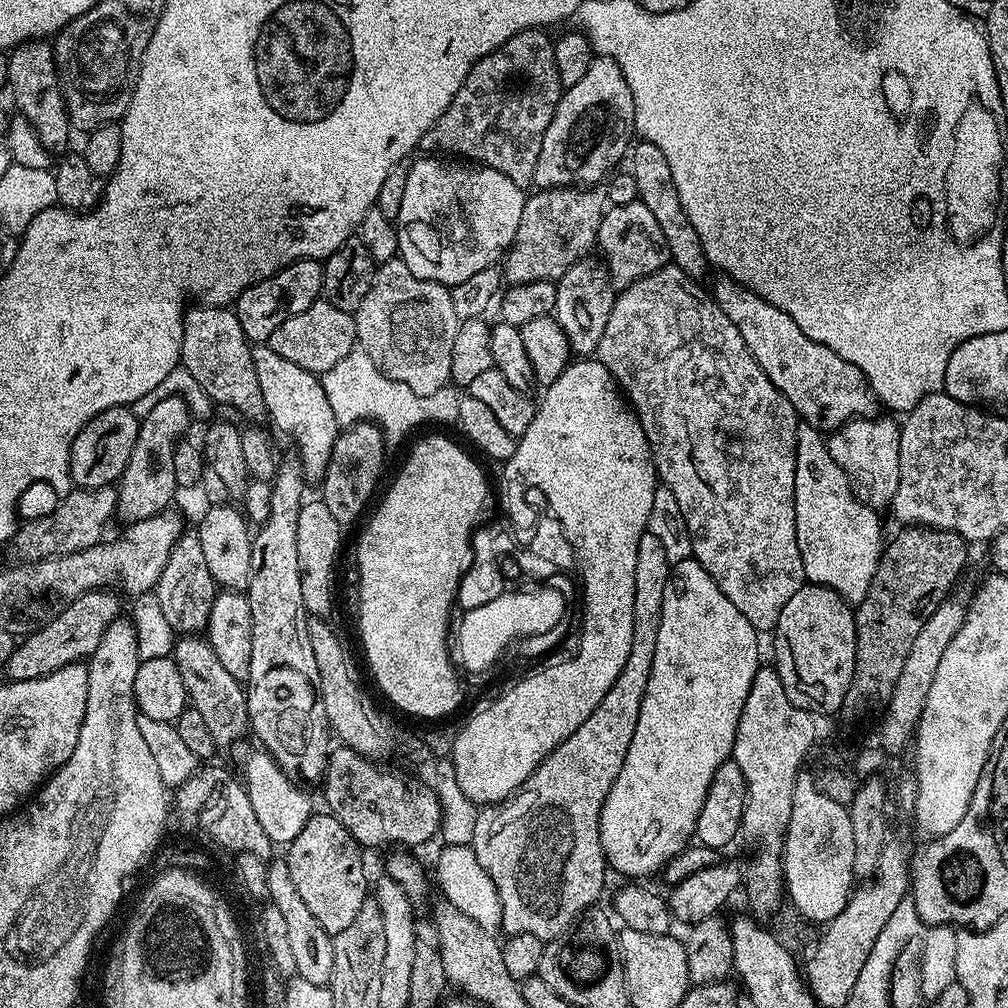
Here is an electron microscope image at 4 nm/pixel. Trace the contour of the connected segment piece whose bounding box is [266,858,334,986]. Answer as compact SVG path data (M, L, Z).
M272 858L267 861L267 899L274 906L278 906L278 911L282 913L284 921L286 921L290 947L294 954L296 976L306 982L314 982L325 986L331 985L332 975L334 974L334 946L332 945L334 937L326 930L322 930L318 918L314 918L314 914L310 914L306 901L298 895L298 890L294 887L294 877L290 875L290 866L287 859L276 859Z

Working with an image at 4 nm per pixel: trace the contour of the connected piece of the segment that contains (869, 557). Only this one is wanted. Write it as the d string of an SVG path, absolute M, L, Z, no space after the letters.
M803 422L796 425L794 502L798 550L802 554L805 581L834 590L853 606L860 604L862 598L866 598L866 590L870 590L870 578L874 578L874 570L880 564L880 554L886 543L886 536L880 533L881 513L857 500L852 483L846 478L842 466L838 466L838 462L830 458L828 441L822 435L821 429Z

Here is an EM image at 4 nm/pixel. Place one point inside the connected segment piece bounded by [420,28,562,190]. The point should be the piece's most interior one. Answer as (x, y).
(498, 119)

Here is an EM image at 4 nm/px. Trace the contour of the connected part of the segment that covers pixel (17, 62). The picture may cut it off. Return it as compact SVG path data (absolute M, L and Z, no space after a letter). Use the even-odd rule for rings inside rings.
M47 39L26 40L18 47L11 49L7 53L8 58L8 82L7 87L12 88L12 100L16 103L15 111L30 122L34 128L34 134L38 136L38 142L50 154L64 154L69 151L68 139L74 136L72 123L68 120L68 111L64 105L64 95L60 89L60 80L56 76L56 59L52 53L52 44Z

